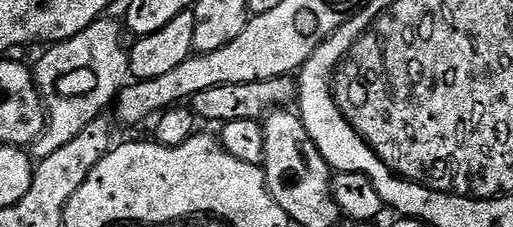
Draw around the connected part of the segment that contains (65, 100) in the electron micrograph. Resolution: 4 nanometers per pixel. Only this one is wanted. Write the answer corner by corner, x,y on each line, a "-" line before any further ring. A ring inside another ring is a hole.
99,18
71,40
47,47
38,65
33,65
34,83
46,105
46,127
32,145
33,155
38,160
56,154
60,146
68,146
84,126
99,119
105,113
102,111
115,103
124,87
130,71
130,57
127,49
122,49
124,28
119,21
118,25
116,21
106,19
110,18

